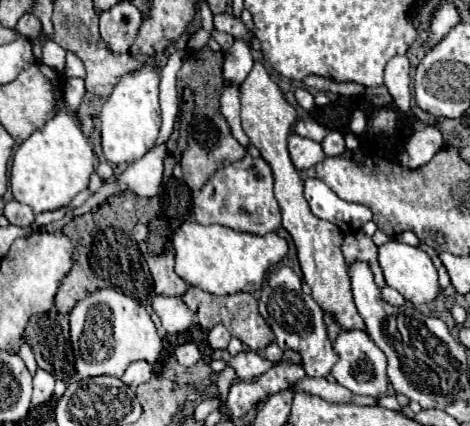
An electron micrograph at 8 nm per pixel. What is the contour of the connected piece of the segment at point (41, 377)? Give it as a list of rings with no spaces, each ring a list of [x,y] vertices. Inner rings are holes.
[[[38,369],[38,373],[34,375],[34,393],[32,393],[32,407],[40,407],[44,405],[54,393],[54,377],[44,371]]]

